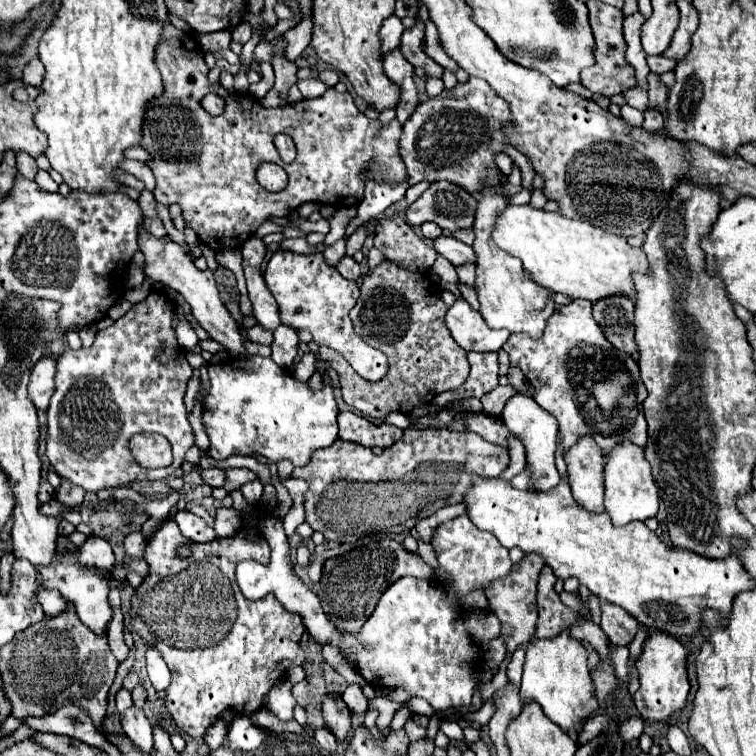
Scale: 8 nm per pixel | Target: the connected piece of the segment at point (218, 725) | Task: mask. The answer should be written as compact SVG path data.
M216 721L212 727L208 727L204 733L204 743L208 745L208 751L214 751L214 747L220 747L224 737L226 737L226 723L224 721Z

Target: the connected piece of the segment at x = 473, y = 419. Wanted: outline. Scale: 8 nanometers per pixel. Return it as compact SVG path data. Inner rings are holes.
M478 413L478 415L466 415L464 419L464 427L466 431L474 431L480 437L484 437L486 441L494 443L494 445L502 445L508 449L508 439L514 437L514 433L506 431L504 423L500 423L498 417L494 415L486 415L486 413Z

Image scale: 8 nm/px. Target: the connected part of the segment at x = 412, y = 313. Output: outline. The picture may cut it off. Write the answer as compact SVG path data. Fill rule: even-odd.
M384 259L376 269L370 269L368 275L362 281L360 287L360 297L354 305L354 309L350 311L350 319L354 323L354 331L370 345L380 349L390 363L390 371L384 379L380 379L378 383L370 383L366 379L362 379L348 363L342 355L338 355L338 351L334 349L324 349L320 347L320 359L324 359L340 377L340 389L342 389L342 397L344 401L358 409L360 413L372 417L372 419L384 419L388 413L392 411L412 411L414 407L422 407L432 403L432 399L444 391L452 391L464 385L466 377L468 377L468 359L466 359L466 351L462 351L462 347L458 347L458 343L454 343L448 327L444 325L444 315L446 315L448 307L442 301L442 291L440 285L436 285L434 281L428 279L428 275L424 273L414 273L414 271L406 271L404 267L398 267L398 263L390 263L388 259Z

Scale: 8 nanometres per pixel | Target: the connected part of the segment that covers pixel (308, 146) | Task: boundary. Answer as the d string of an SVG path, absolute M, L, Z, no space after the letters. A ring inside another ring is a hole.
M166 23L162 31L162 43L158 45L154 63L162 75L164 93L150 103L150 111L146 111L146 127L142 127L142 147L150 153L150 161L146 163L154 177L154 197L162 205L180 205L186 227L194 229L204 245L210 247L210 237L214 239L216 251L234 249L252 236L257 228L269 217L287 217L298 205L306 201L330 203L334 207L352 207L364 197L364 181L360 187L360 169L366 169L368 179L402 183L406 179L406 167L398 155L398 137L402 127L398 121L392 121L388 127L382 127L380 121L368 119L358 107L350 93L338 93L336 89L328 89L322 97L304 99L298 103L286 103L278 109L262 107L250 93L228 93L220 83L208 81L208 65L204 61L204 51L198 39L192 33L184 33L176 29L172 23ZM216 93L226 99L226 111L218 117L210 117L200 101L204 95ZM278 133L286 133L296 139L296 147L300 153L294 163L286 165L276 149L272 147L272 139ZM270 161L280 165L288 173L288 187L280 193L270 193L258 185L254 171L260 163Z

